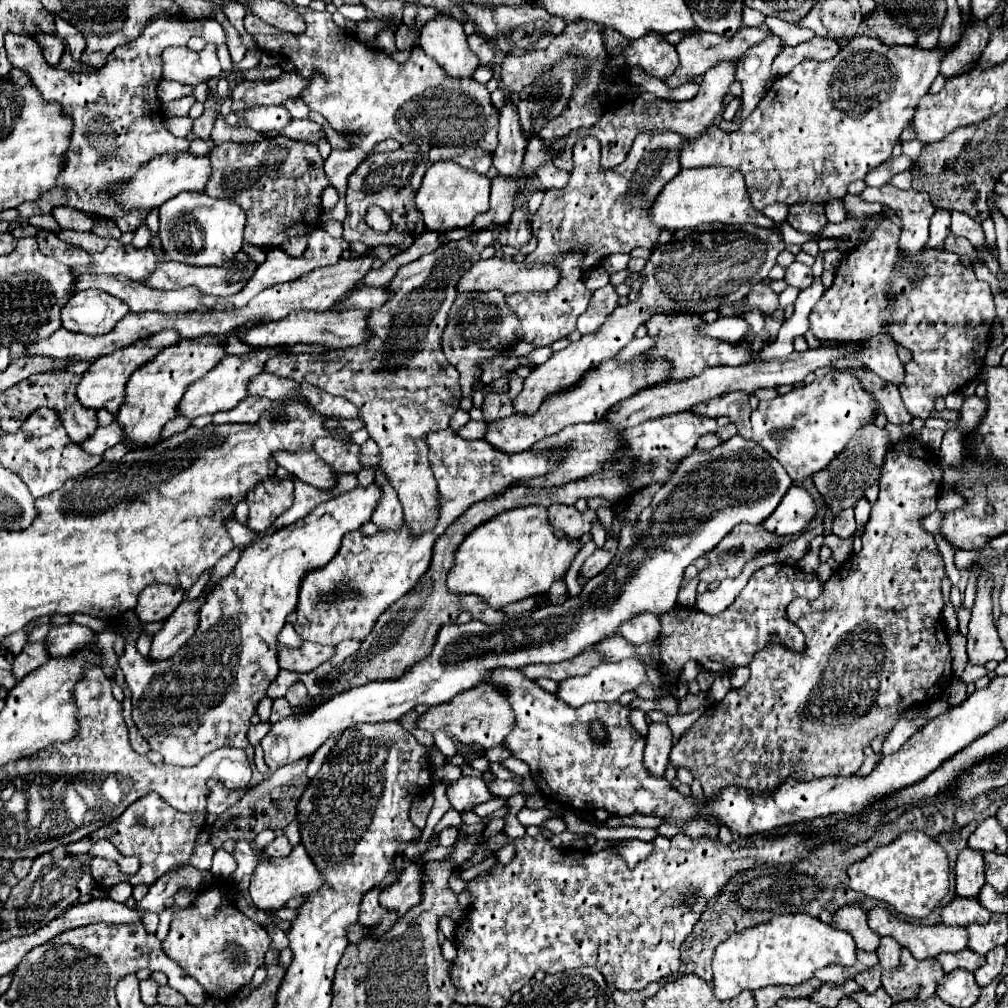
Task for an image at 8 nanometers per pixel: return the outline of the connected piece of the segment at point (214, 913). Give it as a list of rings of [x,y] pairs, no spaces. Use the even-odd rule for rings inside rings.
[[[225,882],[209,884],[209,888],[201,890],[185,910],[175,912],[169,934],[163,940],[163,952],[189,976],[193,976],[205,988],[207,996],[221,1002],[227,1002],[237,994],[237,990],[251,982],[255,970],[263,964],[263,956],[271,946],[267,930],[239,912],[235,902],[227,898],[229,892],[231,886]],[[239,954],[245,956],[241,966],[235,962]]]

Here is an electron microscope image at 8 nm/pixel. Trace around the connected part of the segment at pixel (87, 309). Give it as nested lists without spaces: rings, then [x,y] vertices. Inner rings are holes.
[[[83,290],[67,300],[61,308],[61,322],[71,332],[107,334],[129,312],[121,300],[101,290]]]

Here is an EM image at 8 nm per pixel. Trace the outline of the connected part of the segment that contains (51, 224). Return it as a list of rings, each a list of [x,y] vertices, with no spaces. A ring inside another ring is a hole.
[[[45,214],[45,216],[31,216],[29,220],[27,220],[31,226],[37,226],[37,228],[45,228],[45,230],[49,230],[49,232],[61,232],[61,226],[57,224],[57,220],[53,218],[53,216],[49,216],[49,214]]]

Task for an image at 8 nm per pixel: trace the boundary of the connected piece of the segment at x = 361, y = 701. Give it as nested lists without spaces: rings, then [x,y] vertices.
[[[733,436],[731,440],[719,444],[711,452],[693,450],[687,458],[681,460],[673,476],[659,488],[649,508],[645,508],[637,522],[623,524],[621,540],[613,562],[595,578],[591,578],[583,586],[583,594],[579,598],[569,598],[559,606],[545,604],[533,610],[531,616],[523,616],[519,620],[503,622],[499,626],[487,626],[479,620],[471,620],[469,624],[457,626],[449,624],[443,626],[437,634],[437,642],[431,654],[417,662],[403,678],[399,680],[385,680],[385,682],[369,682],[359,688],[351,688],[329,702],[317,706],[311,714],[299,712],[293,714],[277,724],[271,726],[271,732],[261,740],[261,748],[265,752],[265,764],[269,770],[283,768],[291,762],[301,760],[303,756],[311,756],[319,750],[319,746],[339,730],[355,728],[359,724],[375,724],[375,722],[391,722],[413,710],[417,704],[437,706],[443,702],[453,700],[463,690],[475,688],[493,668],[507,666],[507,668],[521,668],[527,664],[555,664],[561,660],[569,660],[595,642],[613,636],[613,632],[621,626],[623,620],[629,620],[637,614],[651,612],[655,616],[671,612],[673,604],[677,602],[677,592],[681,590],[683,576],[687,566],[701,558],[703,554],[711,552],[731,530],[741,522],[761,524],[773,510],[779,506],[785,492],[791,488],[789,474],[777,460],[773,460],[759,444],[753,440],[743,440],[741,436]]]

